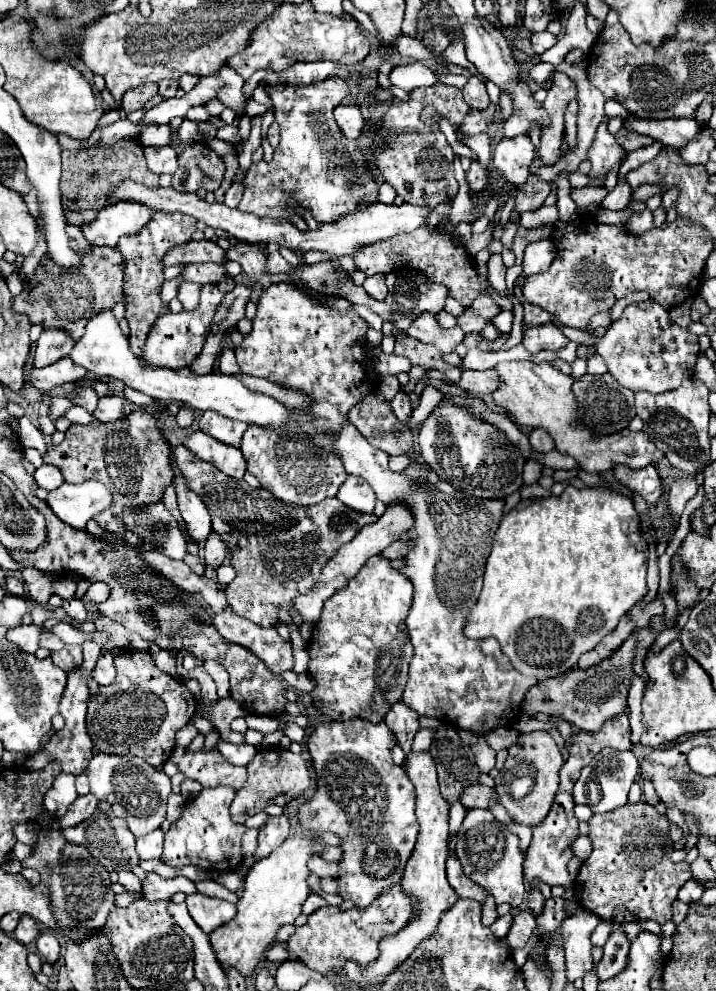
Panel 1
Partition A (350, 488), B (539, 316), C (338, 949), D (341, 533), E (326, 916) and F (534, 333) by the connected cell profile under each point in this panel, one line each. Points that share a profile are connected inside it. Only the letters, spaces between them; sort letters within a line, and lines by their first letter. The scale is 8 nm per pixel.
A
B
C E
D
F

